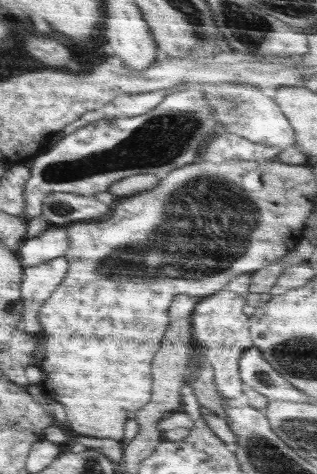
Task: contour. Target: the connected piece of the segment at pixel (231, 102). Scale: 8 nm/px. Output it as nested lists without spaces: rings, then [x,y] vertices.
[[[219,83],[219,85],[200,85],[205,94],[207,104],[211,106],[215,118],[219,120],[224,129],[235,135],[244,137],[253,143],[267,145],[267,147],[279,147],[281,150],[295,145],[295,130],[289,120],[283,115],[275,101],[267,97],[261,90],[251,85],[241,83]]]

